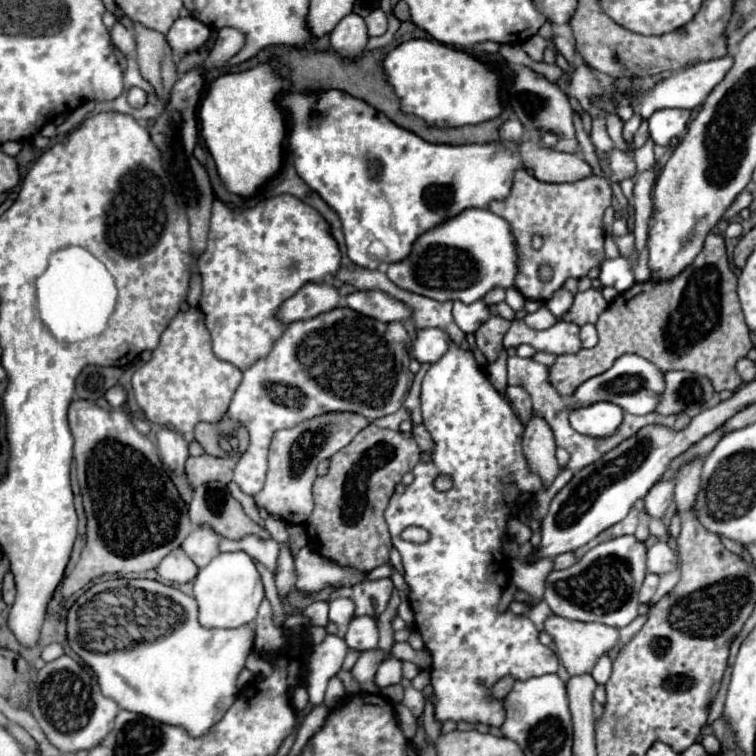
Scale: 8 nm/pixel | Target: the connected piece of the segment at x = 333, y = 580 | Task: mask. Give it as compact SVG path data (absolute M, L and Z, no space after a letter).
M302 548L294 564L298 570L296 588L302 592L318 592L324 586L352 586L364 578L364 572L340 568L336 562L322 558L310 548Z

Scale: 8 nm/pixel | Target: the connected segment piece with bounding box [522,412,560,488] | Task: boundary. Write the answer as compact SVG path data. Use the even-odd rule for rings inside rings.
M536 412L530 416L530 420L524 426L524 438L522 438L522 450L526 460L530 462L530 470L540 474L542 482L546 482L546 488L556 478L560 466L556 462L556 444L554 434L544 418L538 418Z

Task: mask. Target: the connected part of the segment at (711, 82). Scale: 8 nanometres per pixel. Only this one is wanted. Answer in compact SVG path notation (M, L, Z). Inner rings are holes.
M730 54L722 56L722 58L714 58L714 60L706 60L706 62L698 62L690 68L672 72L668 76L664 76L662 80L658 80L650 90L644 92L642 100L640 100L640 116L644 120L648 120L656 110L662 108L684 108L684 110L694 110L696 106L700 106L706 96L714 90L714 86L718 86L718 82L722 82L722 78L728 74L728 70L732 68L734 60Z

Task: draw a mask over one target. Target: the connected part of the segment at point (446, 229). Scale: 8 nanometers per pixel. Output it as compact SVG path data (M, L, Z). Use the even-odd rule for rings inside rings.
M464 210L462 214L458 214L458 218L452 218L450 222L444 222L442 226L436 226L434 230L422 234L422 238L418 238L418 242L414 244L414 250L412 250L410 258L406 258L406 262L386 266L386 276L396 286L400 286L408 292L428 296L438 302L460 300L464 304L482 300L484 294L494 288L504 288L504 290L514 288L518 272L520 272L520 250L518 250L516 236L504 218L492 214L490 210Z

